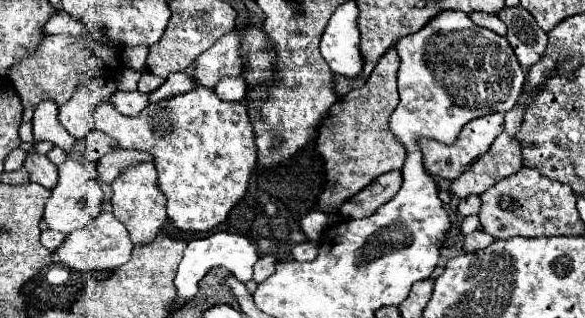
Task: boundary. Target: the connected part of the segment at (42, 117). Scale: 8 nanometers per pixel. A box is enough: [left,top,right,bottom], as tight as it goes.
[33,98,73,152]

